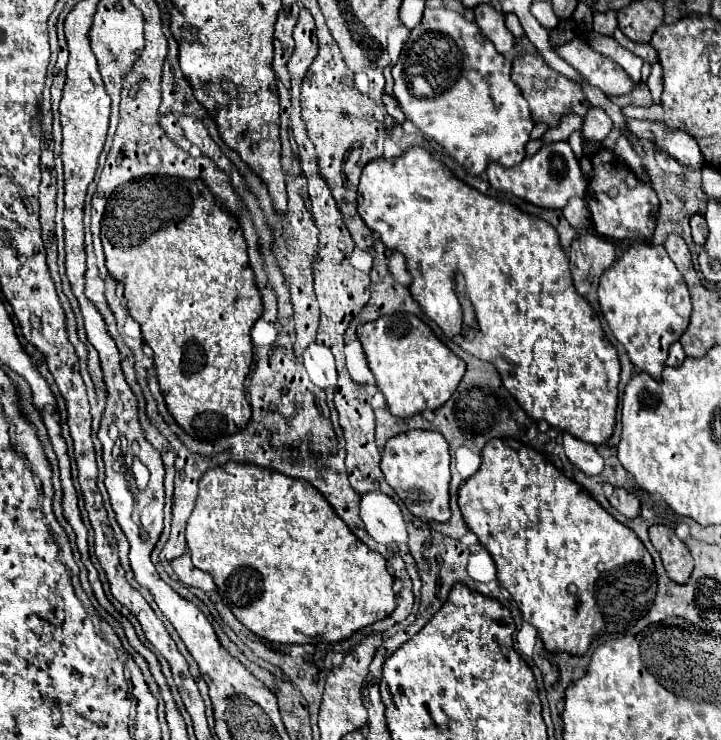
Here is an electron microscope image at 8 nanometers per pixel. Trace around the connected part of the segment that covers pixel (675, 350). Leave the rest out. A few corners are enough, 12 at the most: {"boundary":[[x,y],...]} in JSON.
{"boundary":[[674,342],[666,366],[680,366],[686,354],[680,342]]}

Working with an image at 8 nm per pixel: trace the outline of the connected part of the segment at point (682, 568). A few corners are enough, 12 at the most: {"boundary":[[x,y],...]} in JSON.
{"boundary":[[666,524],[650,526],[668,576],[686,584],[694,568],[688,546]]}

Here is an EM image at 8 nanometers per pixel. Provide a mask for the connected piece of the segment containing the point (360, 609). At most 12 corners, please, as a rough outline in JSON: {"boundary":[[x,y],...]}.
{"boundary":[[204,472],[186,542],[270,642],[396,608],[386,560],[306,480]]}

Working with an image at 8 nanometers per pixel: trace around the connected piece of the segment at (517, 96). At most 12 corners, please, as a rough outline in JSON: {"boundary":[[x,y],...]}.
{"boundary":[[428,8],[392,68],[414,126],[470,174],[536,126],[476,22]]}

